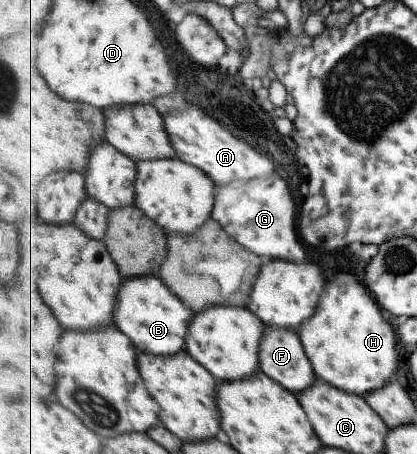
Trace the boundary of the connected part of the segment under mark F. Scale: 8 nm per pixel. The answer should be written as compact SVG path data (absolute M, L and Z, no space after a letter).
M267 323L264 324L264 338L260 344L260 366L269 378L275 379L296 396L310 389L317 382L317 374L314 374L312 361L306 354L299 334Z

